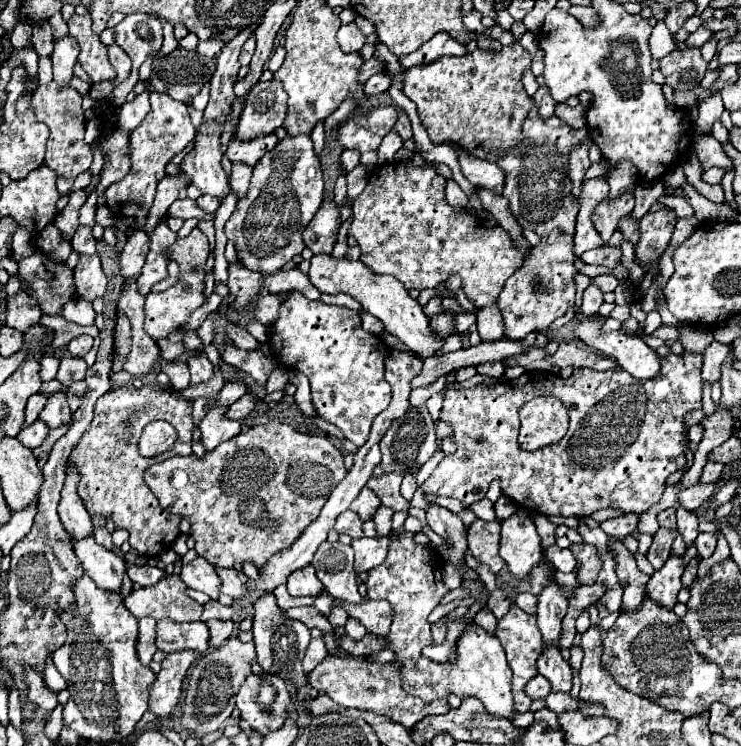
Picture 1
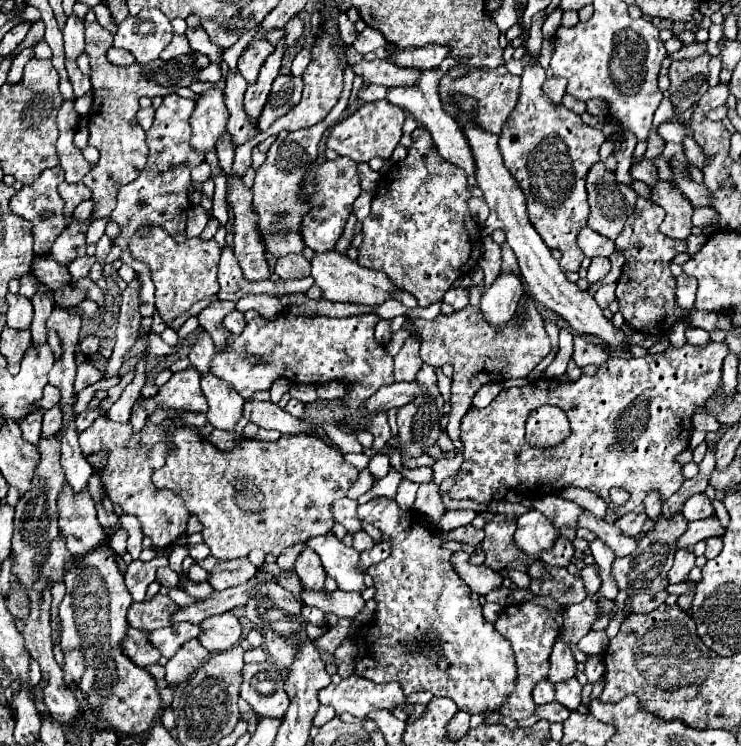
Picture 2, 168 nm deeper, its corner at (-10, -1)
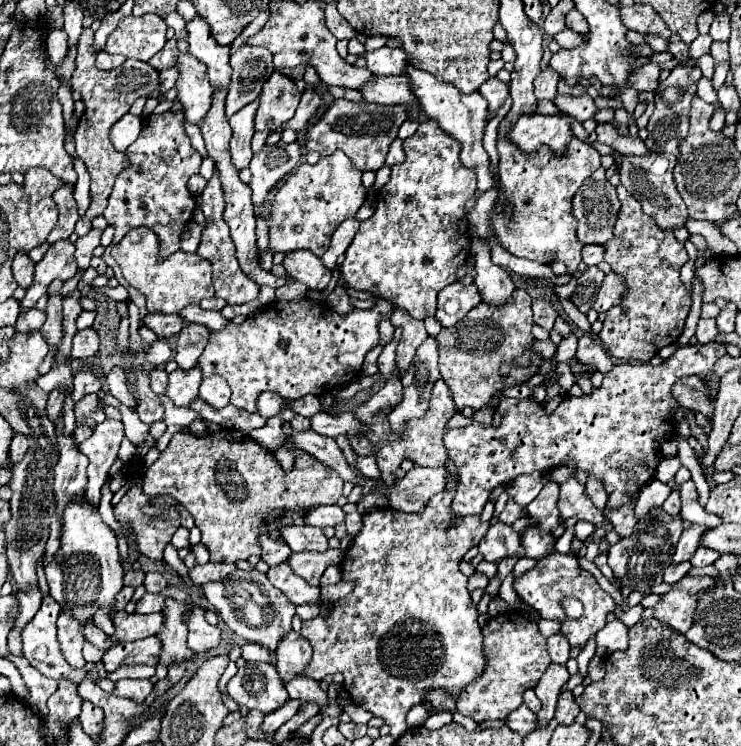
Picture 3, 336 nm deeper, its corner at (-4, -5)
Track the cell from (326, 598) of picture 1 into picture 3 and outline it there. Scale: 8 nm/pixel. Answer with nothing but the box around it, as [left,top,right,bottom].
[321,566,341,586]

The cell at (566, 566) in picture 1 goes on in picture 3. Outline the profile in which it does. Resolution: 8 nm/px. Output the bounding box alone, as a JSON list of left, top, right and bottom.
[521,526,553,560]

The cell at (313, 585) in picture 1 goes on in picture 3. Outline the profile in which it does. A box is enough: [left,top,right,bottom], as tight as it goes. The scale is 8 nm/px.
[289,550,343,586]

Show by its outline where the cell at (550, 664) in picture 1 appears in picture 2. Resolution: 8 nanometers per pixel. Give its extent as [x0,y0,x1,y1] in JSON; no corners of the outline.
[555,676,581,710]

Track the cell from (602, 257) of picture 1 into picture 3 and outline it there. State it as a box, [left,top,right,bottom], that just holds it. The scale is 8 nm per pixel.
[571,266,605,314]

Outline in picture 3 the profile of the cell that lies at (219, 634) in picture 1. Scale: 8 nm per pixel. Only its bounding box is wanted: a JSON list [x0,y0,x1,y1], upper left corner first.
[187,606,221,652]

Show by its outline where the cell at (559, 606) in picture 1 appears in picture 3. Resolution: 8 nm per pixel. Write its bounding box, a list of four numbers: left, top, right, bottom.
[535,664,569,730]

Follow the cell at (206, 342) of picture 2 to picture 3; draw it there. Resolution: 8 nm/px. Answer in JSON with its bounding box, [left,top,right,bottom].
[175,324,209,370]

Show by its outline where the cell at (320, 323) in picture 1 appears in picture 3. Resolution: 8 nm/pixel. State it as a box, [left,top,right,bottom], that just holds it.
[199,298,395,412]

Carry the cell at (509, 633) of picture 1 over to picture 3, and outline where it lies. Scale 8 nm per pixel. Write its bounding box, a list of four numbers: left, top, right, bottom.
[457,612,551,720]

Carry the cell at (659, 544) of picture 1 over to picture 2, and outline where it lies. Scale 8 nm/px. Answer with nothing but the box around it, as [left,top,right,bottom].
[677,518,725,548]

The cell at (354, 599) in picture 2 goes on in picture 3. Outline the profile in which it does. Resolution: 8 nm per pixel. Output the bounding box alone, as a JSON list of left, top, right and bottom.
[267,562,319,604]

